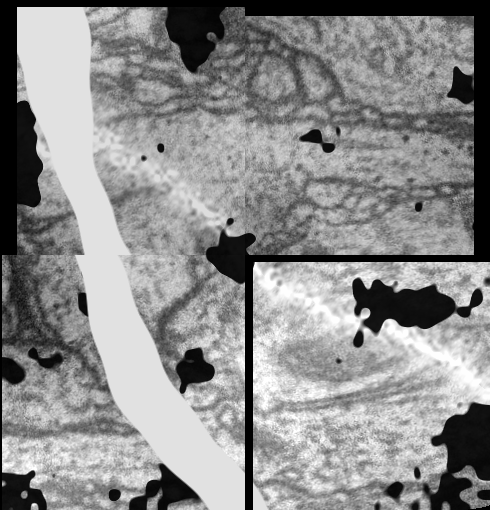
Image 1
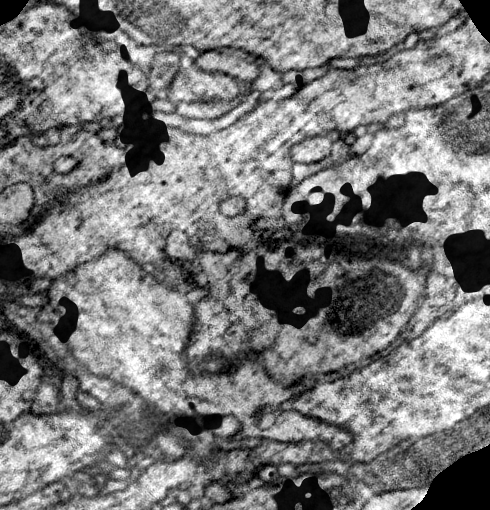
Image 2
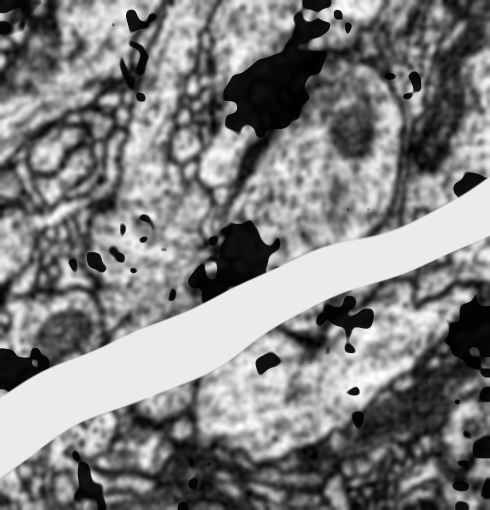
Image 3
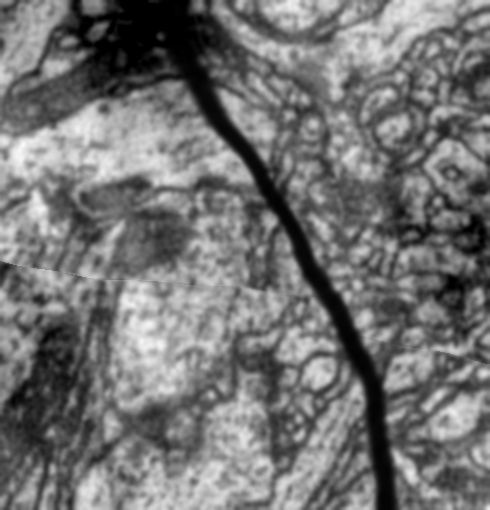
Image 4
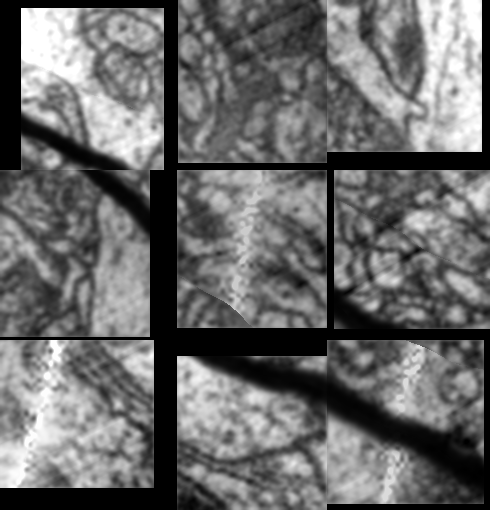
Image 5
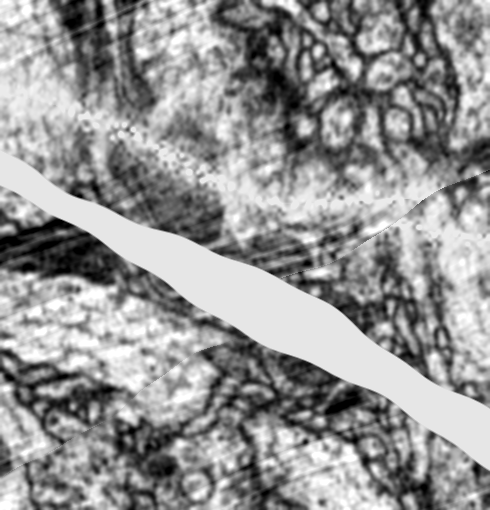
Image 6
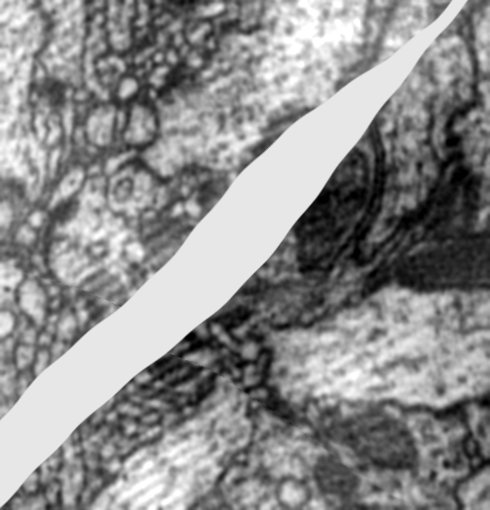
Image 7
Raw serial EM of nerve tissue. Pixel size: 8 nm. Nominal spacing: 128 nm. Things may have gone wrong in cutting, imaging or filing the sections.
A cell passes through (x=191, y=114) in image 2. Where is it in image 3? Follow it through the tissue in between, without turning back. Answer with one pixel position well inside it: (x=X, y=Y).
(x=100, y=124)

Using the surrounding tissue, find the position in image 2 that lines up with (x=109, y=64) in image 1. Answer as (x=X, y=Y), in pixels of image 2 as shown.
(x=17, y=157)

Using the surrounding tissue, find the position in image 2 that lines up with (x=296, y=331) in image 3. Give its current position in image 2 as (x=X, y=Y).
(x=212, y=319)

